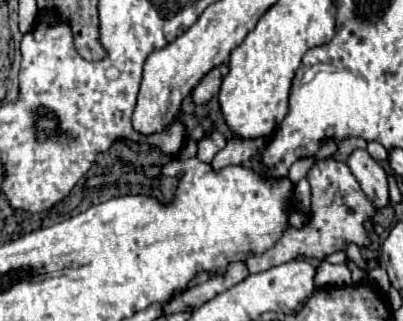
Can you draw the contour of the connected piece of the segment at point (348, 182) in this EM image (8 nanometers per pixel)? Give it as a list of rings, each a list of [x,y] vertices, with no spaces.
[[[328,157],[328,159],[322,159],[320,163],[316,163],[310,169],[308,177],[310,177],[310,187],[312,187],[310,221],[302,229],[294,229],[294,227],[286,229],[286,233],[280,237],[280,241],[272,249],[268,249],[260,257],[250,257],[246,261],[246,267],[248,267],[250,273],[266,271],[268,267],[292,261],[300,255],[324,259],[326,255],[330,255],[334,251],[344,251],[346,243],[356,243],[358,247],[364,247],[364,245],[370,243],[364,223],[374,217],[376,209],[368,201],[368,197],[362,193],[358,181],[350,173],[348,165]]]

